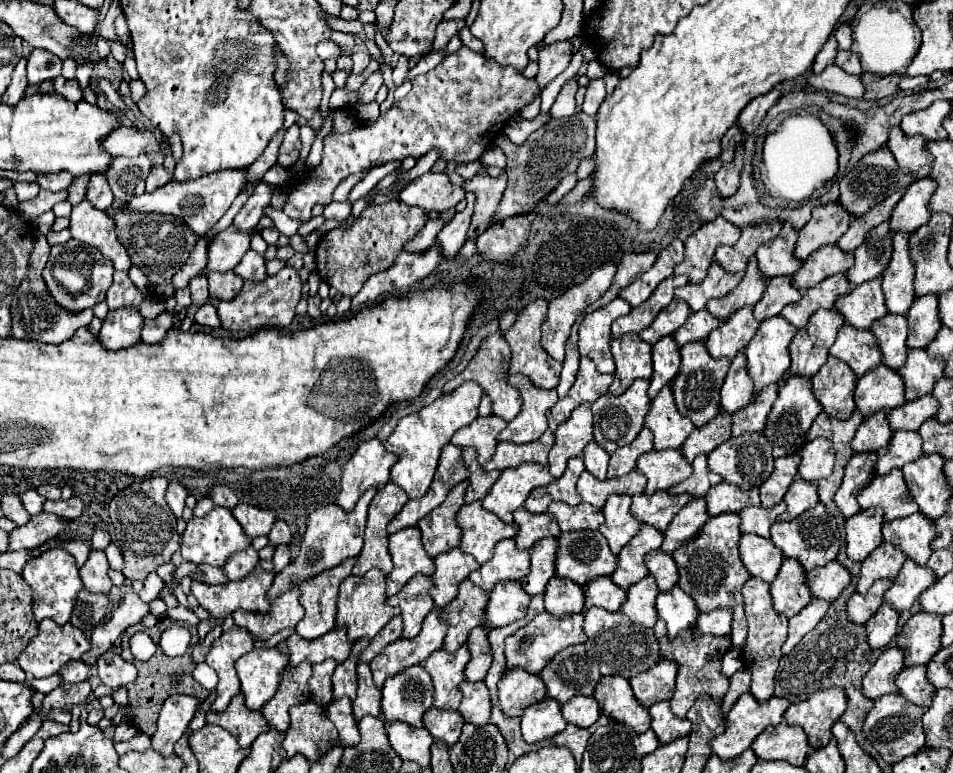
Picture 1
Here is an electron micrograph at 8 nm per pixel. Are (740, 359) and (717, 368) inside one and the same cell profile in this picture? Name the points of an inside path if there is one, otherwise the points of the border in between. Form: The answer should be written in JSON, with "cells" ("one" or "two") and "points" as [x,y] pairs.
{"cells":"two","points":[[721,410],[720,401],[722,385],[724,384],[728,371],[730,370],[731,360]]}

